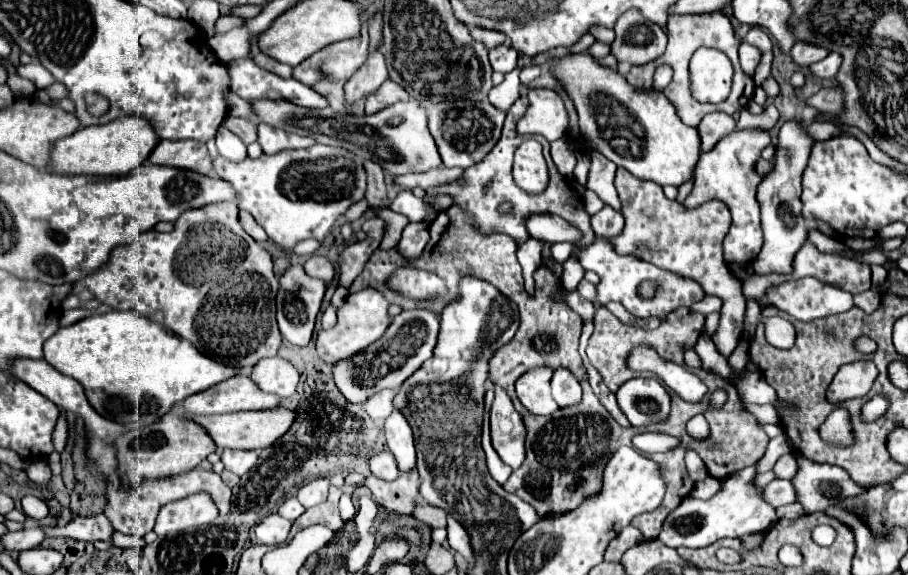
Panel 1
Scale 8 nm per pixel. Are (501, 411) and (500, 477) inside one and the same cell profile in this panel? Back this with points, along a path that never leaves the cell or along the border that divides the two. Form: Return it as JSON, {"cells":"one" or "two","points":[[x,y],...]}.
{"cells":"two","points":[[492,442],[492,446],[498,453],[498,456],[513,471]]}

